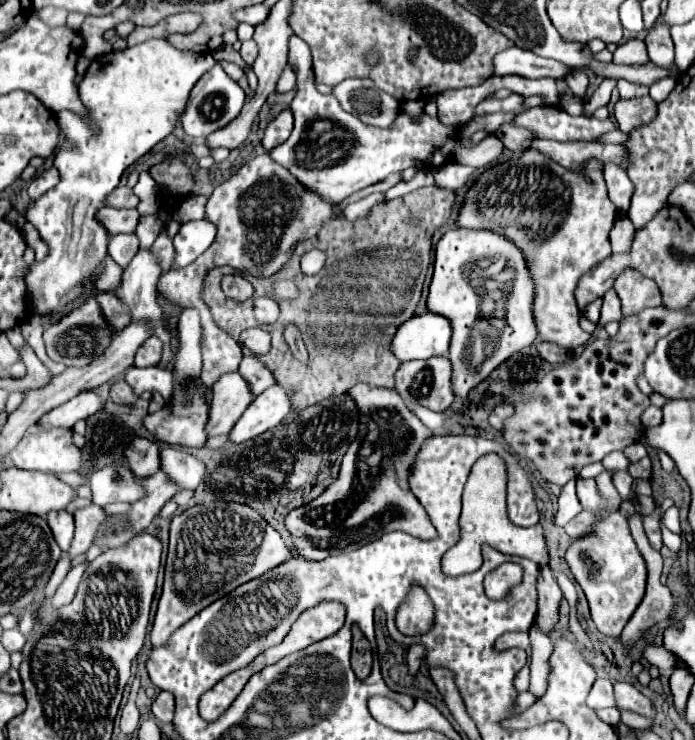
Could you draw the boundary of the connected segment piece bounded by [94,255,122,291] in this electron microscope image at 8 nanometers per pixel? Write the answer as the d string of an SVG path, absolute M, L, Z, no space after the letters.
M106 255L106 265L104 265L104 271L100 277L94 279L94 285L98 291L108 291L108 289L114 289L116 285L120 285L120 273L122 273L122 267L118 263L114 263L108 255Z

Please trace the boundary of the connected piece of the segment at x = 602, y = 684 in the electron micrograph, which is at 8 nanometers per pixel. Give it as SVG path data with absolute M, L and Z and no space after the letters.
M596 679L586 705L590 709L602 709L602 707L616 707L616 699L614 699L614 691L612 691L612 681L610 679Z

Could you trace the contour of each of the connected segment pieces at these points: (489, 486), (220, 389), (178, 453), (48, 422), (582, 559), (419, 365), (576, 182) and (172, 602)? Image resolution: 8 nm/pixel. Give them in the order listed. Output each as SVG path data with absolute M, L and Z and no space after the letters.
M484 455L470 471L462 495L460 541L454 547L450 547L442 557L444 575L458 577L464 573L478 571L482 565L482 545L490 545L504 555L528 557L538 565L548 563L548 549L546 549L542 527L540 525L518 527L510 523L506 515L506 467L498 455Z
M238 371L222 375L212 387L210 419L206 425L208 435L216 437L230 433L240 415L252 403L252 399L254 399L252 389Z
M164 447L160 459L162 471L182 489L196 489L206 477L206 463L180 447Z
M82 391L60 407L52 409L42 417L42 425L52 427L72 427L78 419L86 419L104 409L104 397L96 391Z
M578 479L576 491L578 491L582 509L594 513L596 527L590 533L576 539L568 547L566 563L588 599L592 621L596 623L596 627L604 635L618 637L644 597L646 561L642 559L642 555L630 535L628 519L626 517L622 519L622 515L618 511L606 513L608 507L596 487L596 481L594 479Z
M448 357L402 363L396 371L396 391L404 403L420 403L442 413L454 401L450 365Z
M526 149L522 157L494 165L472 183L456 219L456 225L468 229L498 229L524 249L536 283L534 319L538 337L566 349L582 347L590 339L590 333L582 331L578 323L580 309L574 289L584 273L612 253L608 233L616 219L616 207L606 195L602 165L592 161L586 167L592 183L542 153Z
M210 501L184 509L170 523L164 591L152 625L152 643L166 643L180 625L190 621L204 607L280 563L286 563L290 557L292 551L284 543L282 535L248 505Z

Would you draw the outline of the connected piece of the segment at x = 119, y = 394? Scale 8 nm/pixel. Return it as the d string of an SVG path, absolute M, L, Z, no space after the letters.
M116 381L112 385L110 397L114 403L120 403L120 405L134 405L138 401L138 395L132 391L132 387L124 385L124 381Z

